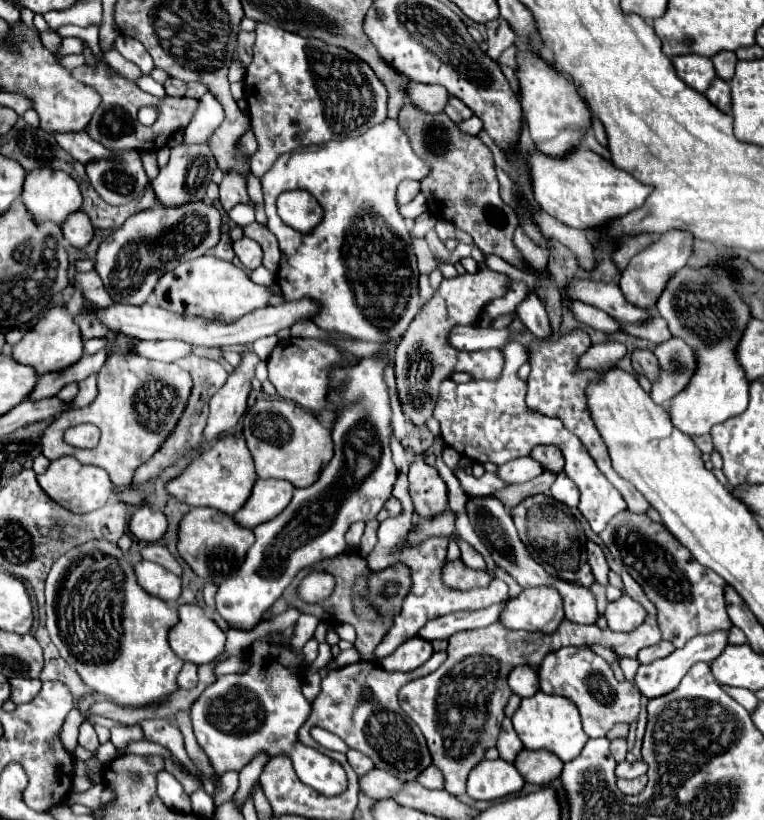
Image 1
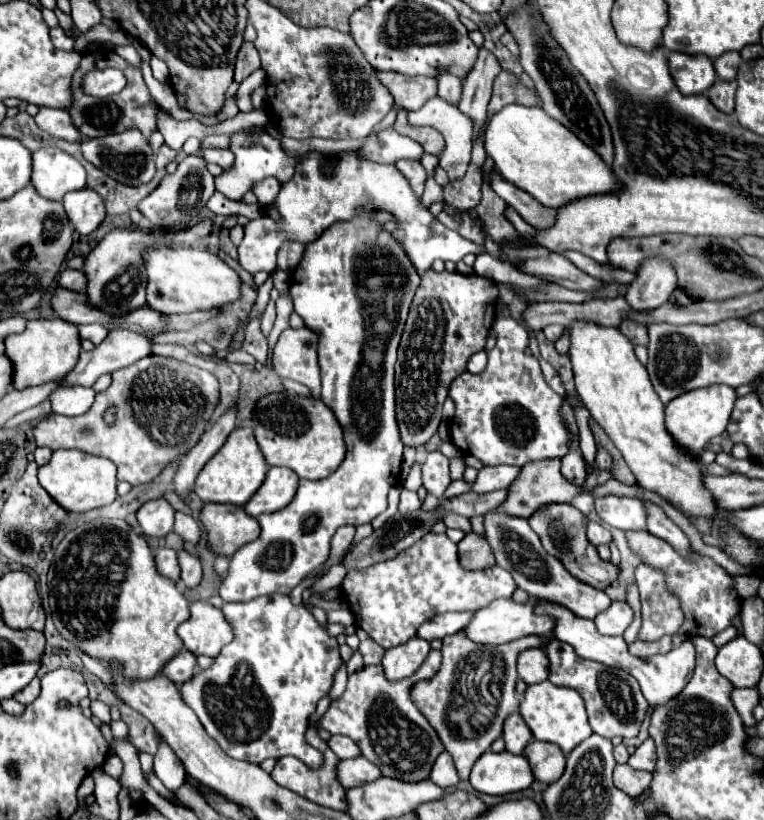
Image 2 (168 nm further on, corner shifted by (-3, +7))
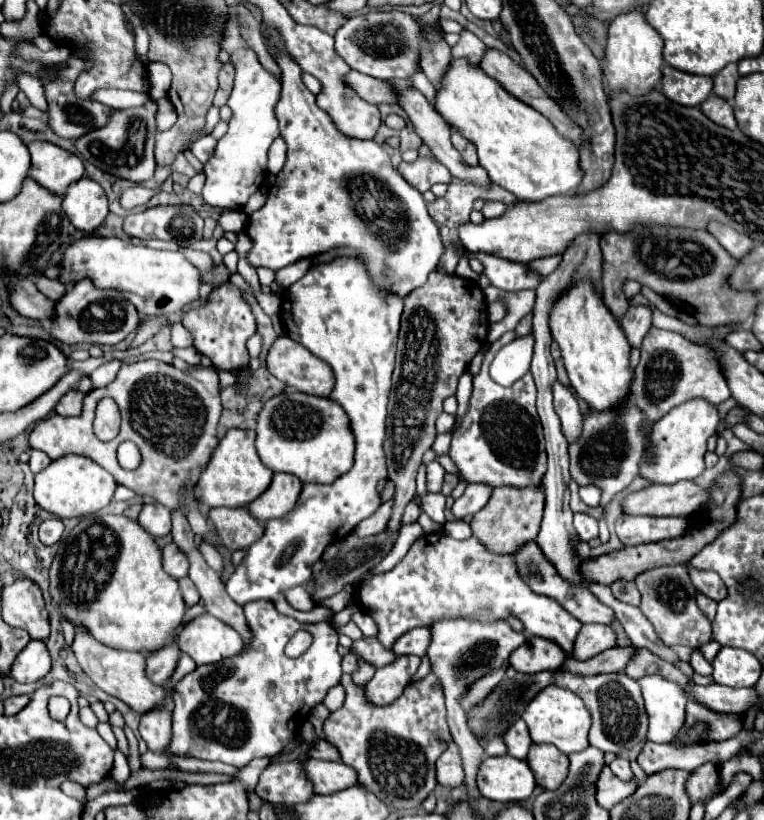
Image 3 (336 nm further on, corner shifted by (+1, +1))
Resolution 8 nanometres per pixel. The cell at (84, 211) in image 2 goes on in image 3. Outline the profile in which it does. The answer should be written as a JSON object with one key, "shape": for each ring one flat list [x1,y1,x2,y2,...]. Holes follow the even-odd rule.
{"shape":[[82,177,80,181,76,181,76,185,68,187,62,209,68,213,70,223,76,229,92,233,108,215,108,199,104,189,96,181]]}

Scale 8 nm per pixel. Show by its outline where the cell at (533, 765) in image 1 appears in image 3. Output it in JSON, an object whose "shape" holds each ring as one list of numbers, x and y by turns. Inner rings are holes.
{"shape":[[534,743,526,761,536,777,536,783,544,789,558,789,558,785,568,775,568,757,554,745]]}

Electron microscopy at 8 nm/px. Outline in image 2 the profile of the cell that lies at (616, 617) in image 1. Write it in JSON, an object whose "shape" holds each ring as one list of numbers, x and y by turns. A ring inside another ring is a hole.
{"shape":[[612,601,612,605,594,619,602,635,622,635,632,621,634,621,634,611,624,601]]}

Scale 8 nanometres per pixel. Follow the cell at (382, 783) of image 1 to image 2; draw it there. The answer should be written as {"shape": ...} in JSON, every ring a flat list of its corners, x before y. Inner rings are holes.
{"shape":[[364,757,346,759,346,761,338,763,338,779,346,789,360,787,360,785,376,781,380,777,382,777,380,769,374,763,368,763,368,759,364,759]]}

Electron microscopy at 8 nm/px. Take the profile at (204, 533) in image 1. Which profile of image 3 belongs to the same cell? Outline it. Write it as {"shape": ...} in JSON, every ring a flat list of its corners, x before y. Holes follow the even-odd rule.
{"shape":[[246,507,210,509,210,521,214,523,222,543,230,549,248,549,264,535,264,527,250,515]]}

